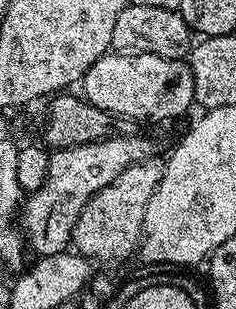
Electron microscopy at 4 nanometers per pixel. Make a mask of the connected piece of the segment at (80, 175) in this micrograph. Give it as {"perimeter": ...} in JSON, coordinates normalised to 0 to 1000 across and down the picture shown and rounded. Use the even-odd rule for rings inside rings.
{"perimeter":[[[504,437],[436,443],[398,463],[301,469],[275,482],[225,479],[212,495],[212,540],[195,553],[195,592],[178,592],[178,605],[161,605],[161,618],[114,628],[93,663],[93,686],[76,702],[114,803],[131,816],[140,806],[153,832],[208,832],[275,816],[305,793],[305,751],[331,722],[331,696],[347,696],[364,657],[390,634],[415,618],[432,618],[432,605],[483,592],[483,579],[500,579],[500,566],[517,566],[517,553],[534,553],[534,540],[665,505],[665,495],[657,463],[627,443],[504,443]]]}

